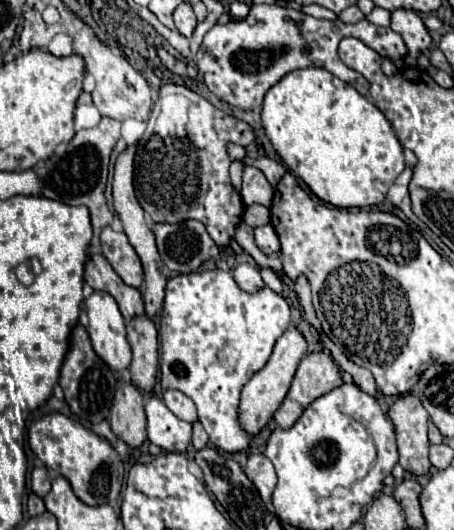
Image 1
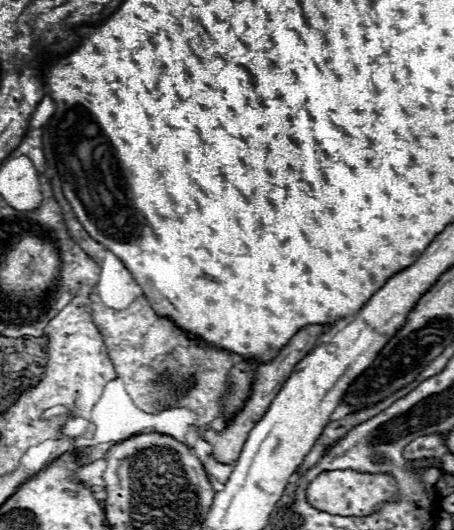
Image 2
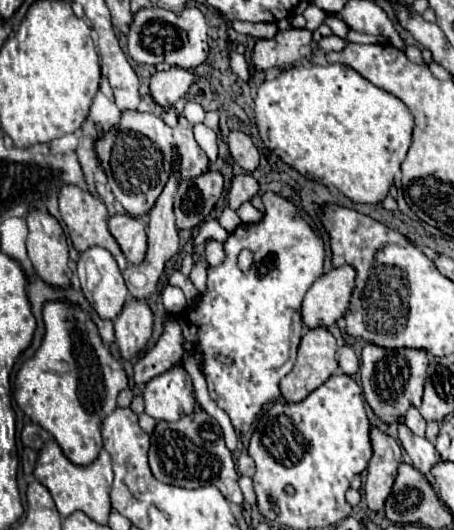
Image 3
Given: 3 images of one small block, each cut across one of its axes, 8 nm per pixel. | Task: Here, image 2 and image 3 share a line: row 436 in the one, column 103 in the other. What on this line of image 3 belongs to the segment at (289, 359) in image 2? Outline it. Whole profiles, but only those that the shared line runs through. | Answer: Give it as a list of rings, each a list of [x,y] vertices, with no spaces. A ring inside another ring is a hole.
[[[62,184],[60,194],[58,194],[58,206],[60,206],[62,220],[64,220],[66,228],[68,228],[68,234],[70,234],[70,238],[72,238],[72,244],[74,244],[74,248],[76,248],[78,252],[84,252],[84,250],[90,248],[90,246],[102,246],[102,248],[106,248],[108,252],[112,252],[112,256],[116,258],[120,270],[126,270],[126,268],[128,268],[126,256],[122,254],[118,242],[114,240],[114,236],[112,236],[110,230],[108,230],[108,210],[106,210],[104,202],[102,202],[98,196],[94,196],[94,194],[90,194],[90,192],[84,192],[84,190],[80,190],[78,186]]]

